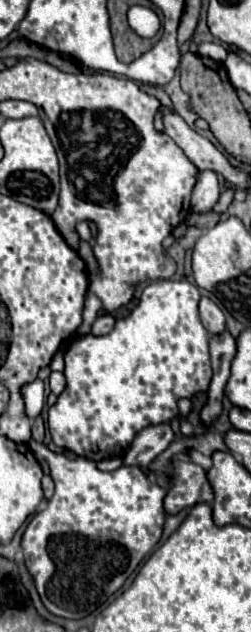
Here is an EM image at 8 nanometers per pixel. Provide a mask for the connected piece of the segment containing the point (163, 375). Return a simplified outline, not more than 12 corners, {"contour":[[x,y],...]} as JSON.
{"contour":[[187,280],[151,282],[105,336],[65,350],[53,442],[123,458],[206,392]]}

